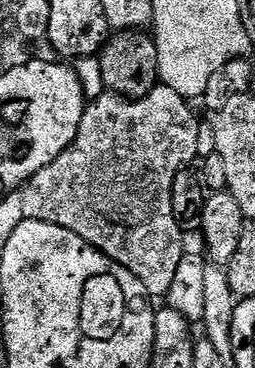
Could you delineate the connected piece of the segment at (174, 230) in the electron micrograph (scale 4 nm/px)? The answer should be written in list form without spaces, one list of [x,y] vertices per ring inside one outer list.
[[[164,85],[154,87],[152,93],[148,93],[143,99],[125,99],[119,95],[105,93],[93,100],[82,115],[80,129],[76,133],[72,145],[68,149],[64,149],[60,153],[60,157],[56,157],[56,161],[52,161],[44,169],[40,169],[40,173],[32,176],[20,189],[24,219],[48,221],[52,225],[60,225],[60,229],[68,229],[72,233],[76,233],[76,237],[88,241],[88,245],[92,245],[100,253],[104,253],[112,261],[116,261],[121,267],[128,269],[128,273],[135,275],[140,281],[140,285],[144,285],[147,295],[151,297],[167,295],[184,254],[184,248],[182,248],[184,232],[176,221],[176,213],[172,213],[172,181],[176,181],[176,173],[189,168],[193,164],[190,162],[198,155],[198,119],[190,107],[193,106],[187,99],[180,97],[180,93],[176,93],[176,89],[168,89]]]

